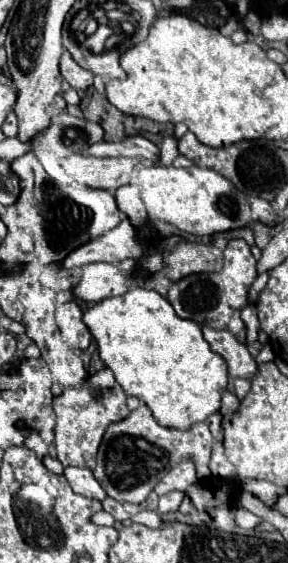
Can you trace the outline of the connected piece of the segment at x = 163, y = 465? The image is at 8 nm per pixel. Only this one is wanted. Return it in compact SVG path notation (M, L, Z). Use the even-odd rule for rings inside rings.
M139 405L131 411L123 421L111 423L105 431L97 453L97 467L93 469L95 479L101 483L105 493L121 503L137 503L141 505L153 487L159 483L159 477L167 473L173 465L177 465L183 457L191 457L195 461L199 479L211 477L209 459L211 459L213 435L207 423L195 423L187 431L161 427L151 415L147 405Z

